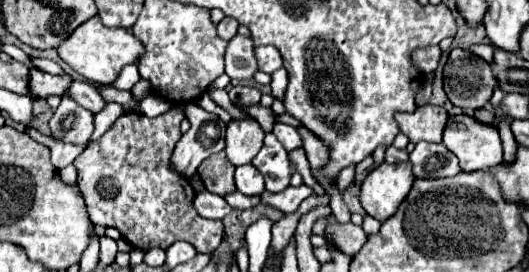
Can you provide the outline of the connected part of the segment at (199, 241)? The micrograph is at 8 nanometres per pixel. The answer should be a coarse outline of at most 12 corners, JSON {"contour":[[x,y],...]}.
{"contour":[[184,112],[122,114],[74,160],[96,226],[138,250],[222,242],[170,168]]}

